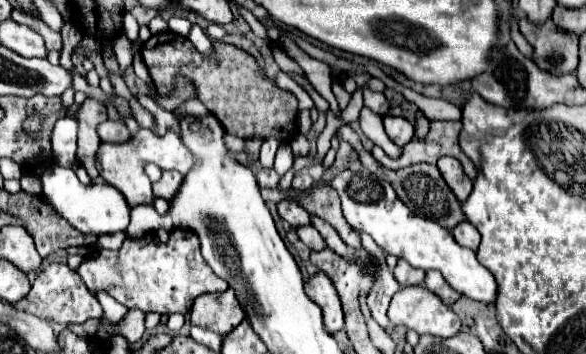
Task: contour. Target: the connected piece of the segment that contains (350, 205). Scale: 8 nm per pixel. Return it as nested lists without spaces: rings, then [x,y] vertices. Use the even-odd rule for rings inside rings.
[[[349,169],[341,171],[333,181],[331,187],[337,189],[341,203],[343,203],[343,215],[347,223],[357,229],[369,233],[375,243],[395,255],[395,257],[405,257],[413,267],[429,271],[437,269],[445,277],[445,281],[461,295],[481,301],[481,303],[495,303],[497,299],[497,283],[493,275],[477,261],[475,251],[461,247],[449,229],[441,227],[439,223],[415,215],[393,191],[393,187],[387,181],[377,179],[373,173],[367,169],[361,169],[359,173],[353,173]],[[357,175],[359,175],[359,185],[357,185]]]

